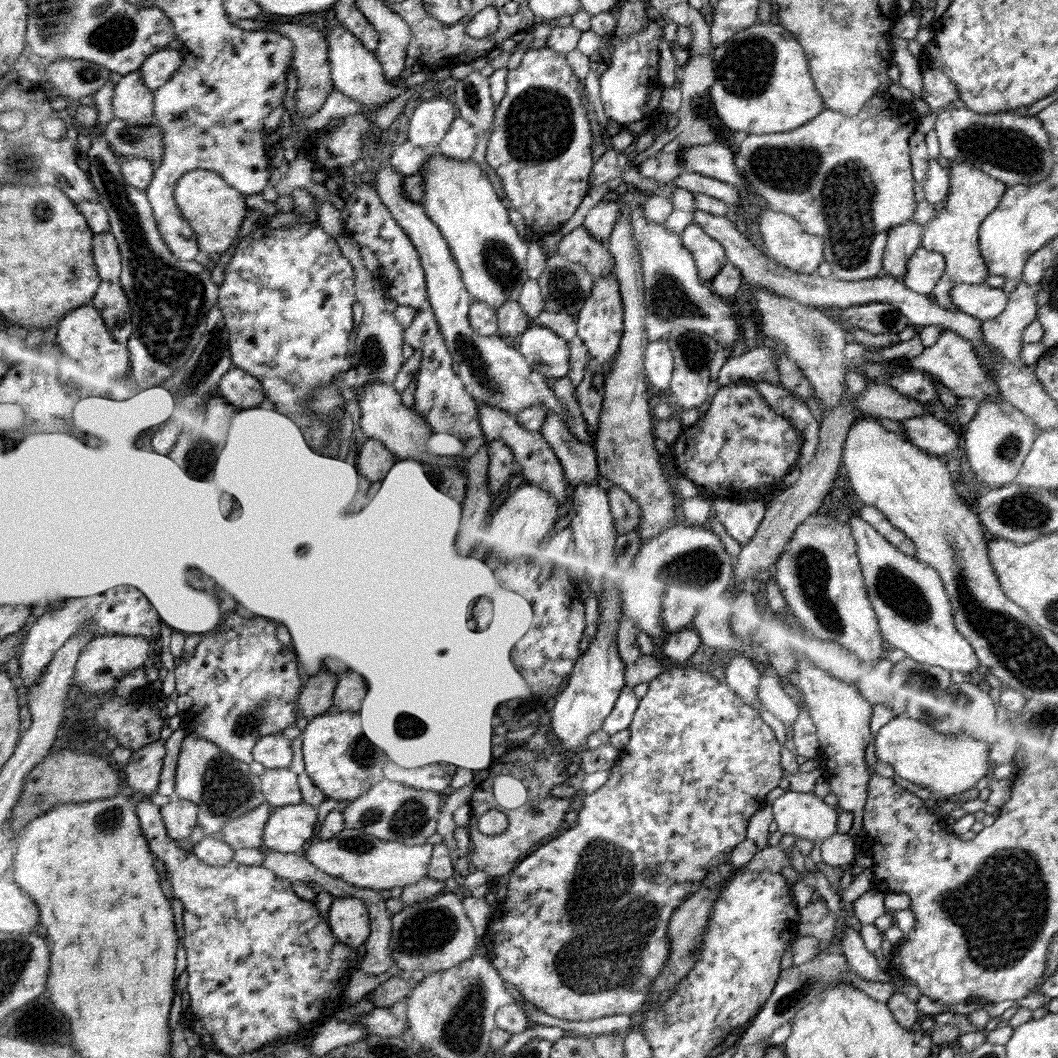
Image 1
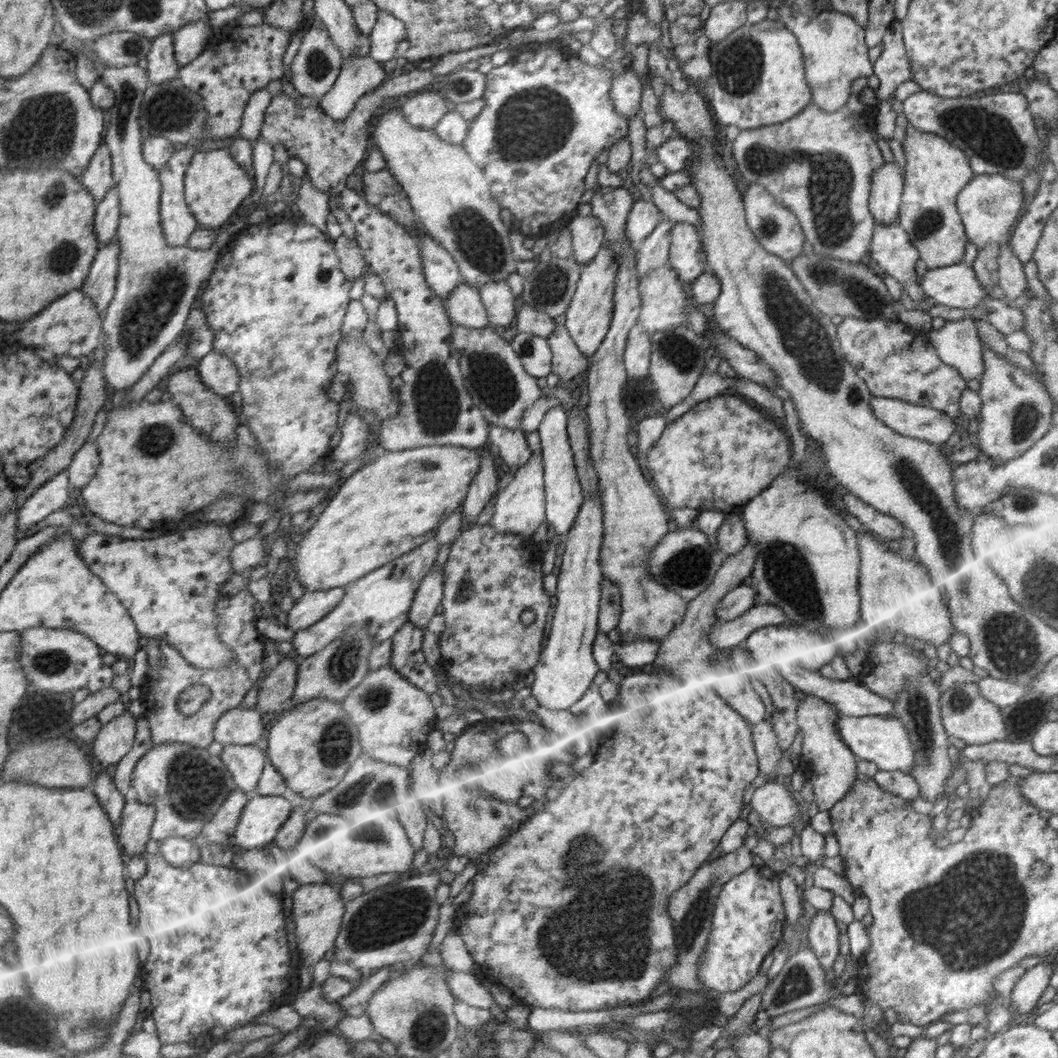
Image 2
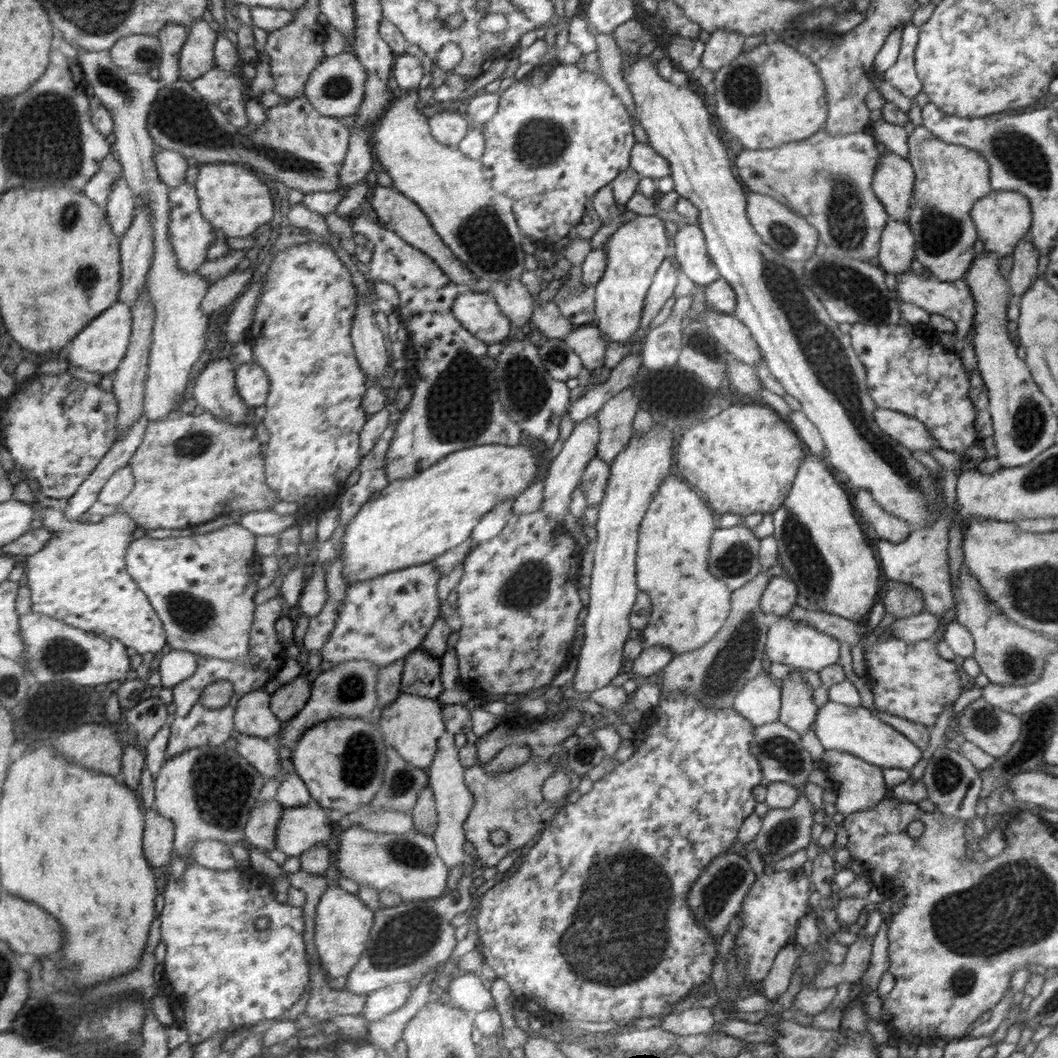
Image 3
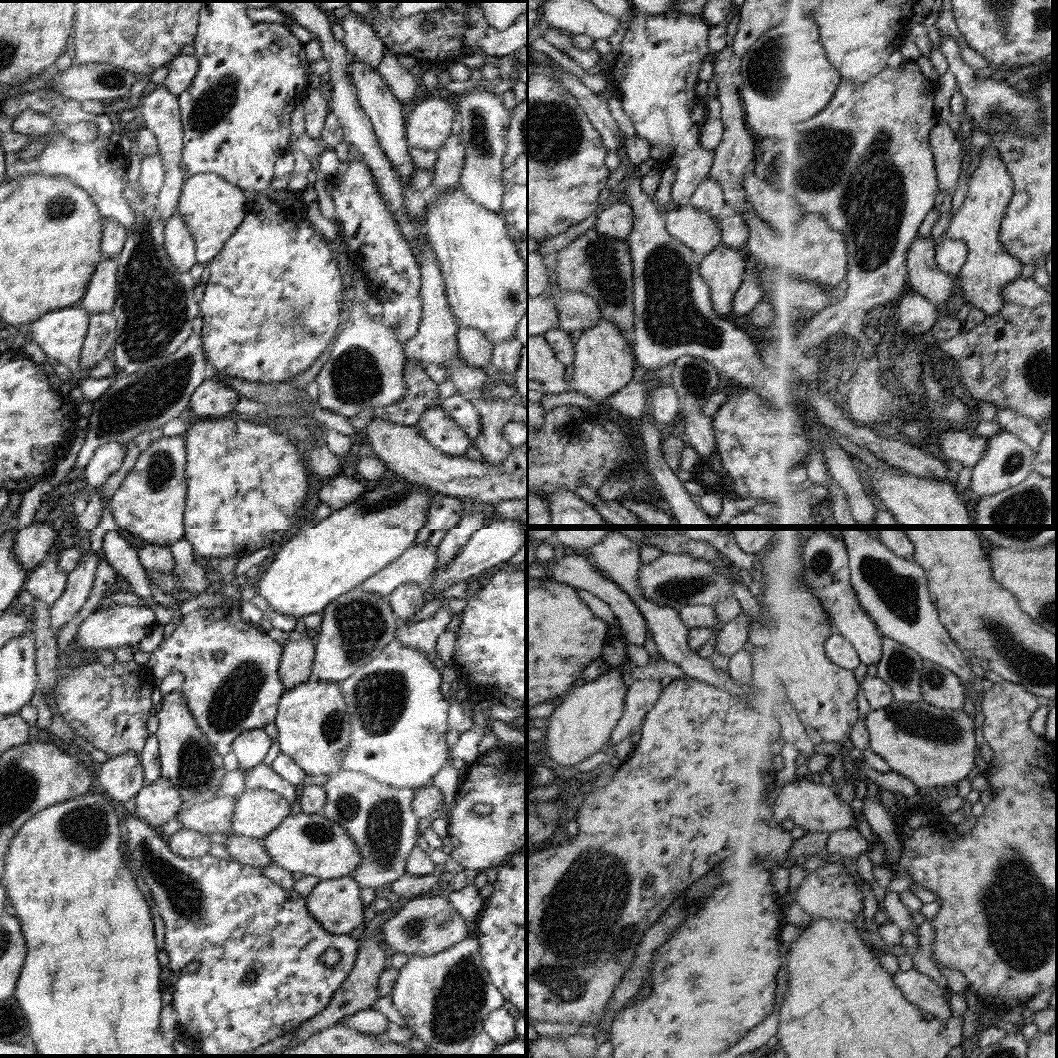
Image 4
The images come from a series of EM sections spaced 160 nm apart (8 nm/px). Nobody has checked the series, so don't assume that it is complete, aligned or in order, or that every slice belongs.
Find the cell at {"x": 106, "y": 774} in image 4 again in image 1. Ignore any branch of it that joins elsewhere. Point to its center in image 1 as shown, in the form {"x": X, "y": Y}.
{"x": 144, "y": 768}

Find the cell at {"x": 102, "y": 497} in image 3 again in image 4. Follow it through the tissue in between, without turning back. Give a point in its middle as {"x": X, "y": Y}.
{"x": 110, "y": 459}

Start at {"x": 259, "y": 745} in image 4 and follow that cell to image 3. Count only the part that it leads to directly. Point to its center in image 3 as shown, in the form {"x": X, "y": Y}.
{"x": 253, "y": 717}

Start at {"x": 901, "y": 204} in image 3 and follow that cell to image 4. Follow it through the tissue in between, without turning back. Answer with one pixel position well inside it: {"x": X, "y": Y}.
{"x": 923, "y": 276}

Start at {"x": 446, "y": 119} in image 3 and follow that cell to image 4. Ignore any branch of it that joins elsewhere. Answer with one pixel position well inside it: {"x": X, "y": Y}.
{"x": 428, "y": 126}

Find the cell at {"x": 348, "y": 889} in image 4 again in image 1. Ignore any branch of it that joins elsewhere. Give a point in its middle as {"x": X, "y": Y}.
{"x": 350, "y": 917}

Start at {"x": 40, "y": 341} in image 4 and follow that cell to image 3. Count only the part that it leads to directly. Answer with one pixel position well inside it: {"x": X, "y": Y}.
{"x": 103, "y": 347}

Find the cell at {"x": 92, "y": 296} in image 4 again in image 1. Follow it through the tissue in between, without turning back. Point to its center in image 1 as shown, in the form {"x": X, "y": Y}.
{"x": 108, "y": 255}

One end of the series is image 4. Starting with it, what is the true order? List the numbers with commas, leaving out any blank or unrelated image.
4, 1, 2, 3

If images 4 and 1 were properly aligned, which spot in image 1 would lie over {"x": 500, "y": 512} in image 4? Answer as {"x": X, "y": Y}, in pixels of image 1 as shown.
{"x": 501, "y": 501}

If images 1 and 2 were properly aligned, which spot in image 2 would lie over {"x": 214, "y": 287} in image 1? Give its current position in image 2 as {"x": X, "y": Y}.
{"x": 198, "y": 273}

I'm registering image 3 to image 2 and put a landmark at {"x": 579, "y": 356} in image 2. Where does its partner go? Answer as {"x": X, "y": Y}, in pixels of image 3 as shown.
{"x": 608, "y": 358}

